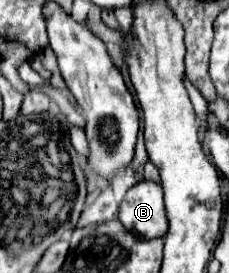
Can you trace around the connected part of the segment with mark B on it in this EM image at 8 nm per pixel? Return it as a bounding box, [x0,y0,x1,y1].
[120,180,168,240]

